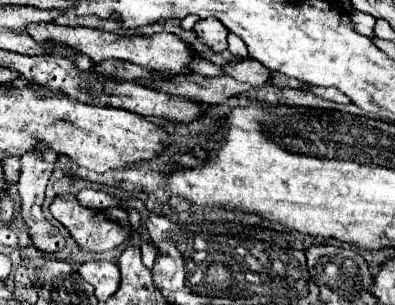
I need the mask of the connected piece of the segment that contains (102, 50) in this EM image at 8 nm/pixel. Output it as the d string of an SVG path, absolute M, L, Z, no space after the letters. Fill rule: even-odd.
M38 23L38 25L28 25L26 31L36 39L36 41L54 41L66 47L72 47L74 51L80 51L84 55L88 55L94 63L106 61L106 59L122 59L122 61L130 61L142 67L148 67L150 71L162 71L162 73L170 73L172 77L178 73L190 73L188 63L192 59L196 59L190 49L184 45L184 41L180 37L176 37L174 33L156 33L152 37L140 37L140 35L132 35L132 37L120 37L114 33L106 33L106 31L98 31L98 29L86 29L86 27L60 27L56 23Z

